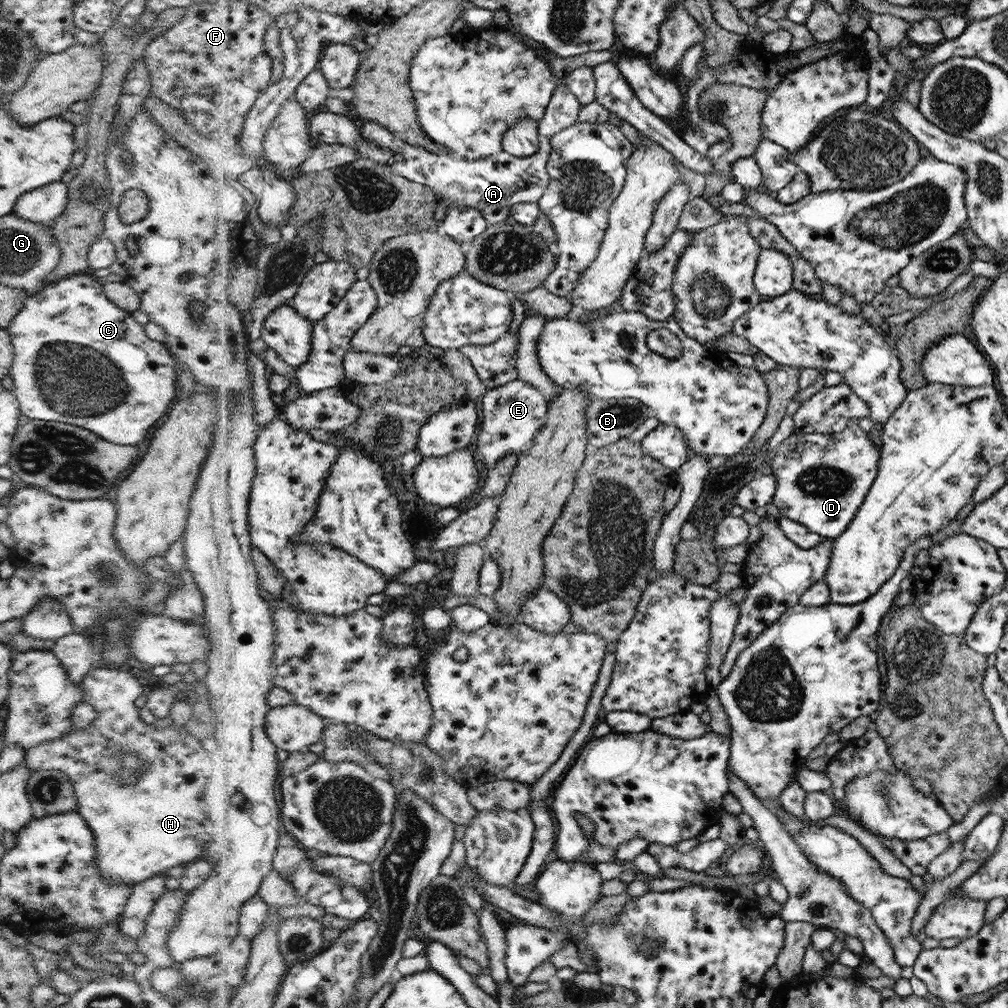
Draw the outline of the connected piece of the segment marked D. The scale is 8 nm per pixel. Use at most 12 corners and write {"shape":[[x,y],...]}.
{"shape":[[853,418],[793,432],[770,462],[771,503],[822,537],[844,533],[881,458]]}

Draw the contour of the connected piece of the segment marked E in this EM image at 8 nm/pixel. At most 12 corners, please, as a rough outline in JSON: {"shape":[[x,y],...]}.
{"shape":[[518,379],[478,403],[480,466],[528,450],[549,405]]}

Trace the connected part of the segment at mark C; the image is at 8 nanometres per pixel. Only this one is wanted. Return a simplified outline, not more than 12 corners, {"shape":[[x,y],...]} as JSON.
{"shape":[[85,271],[6,329],[21,414],[132,446],[176,358]]}

